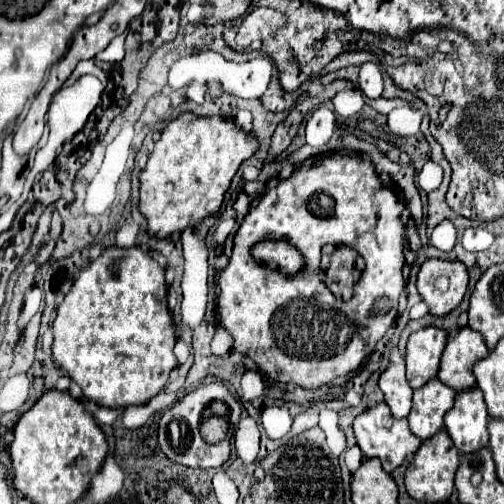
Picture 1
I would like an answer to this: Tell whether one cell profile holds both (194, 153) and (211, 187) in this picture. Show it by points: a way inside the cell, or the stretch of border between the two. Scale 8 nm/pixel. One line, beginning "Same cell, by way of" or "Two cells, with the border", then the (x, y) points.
Same cell, by way of (203, 170)

